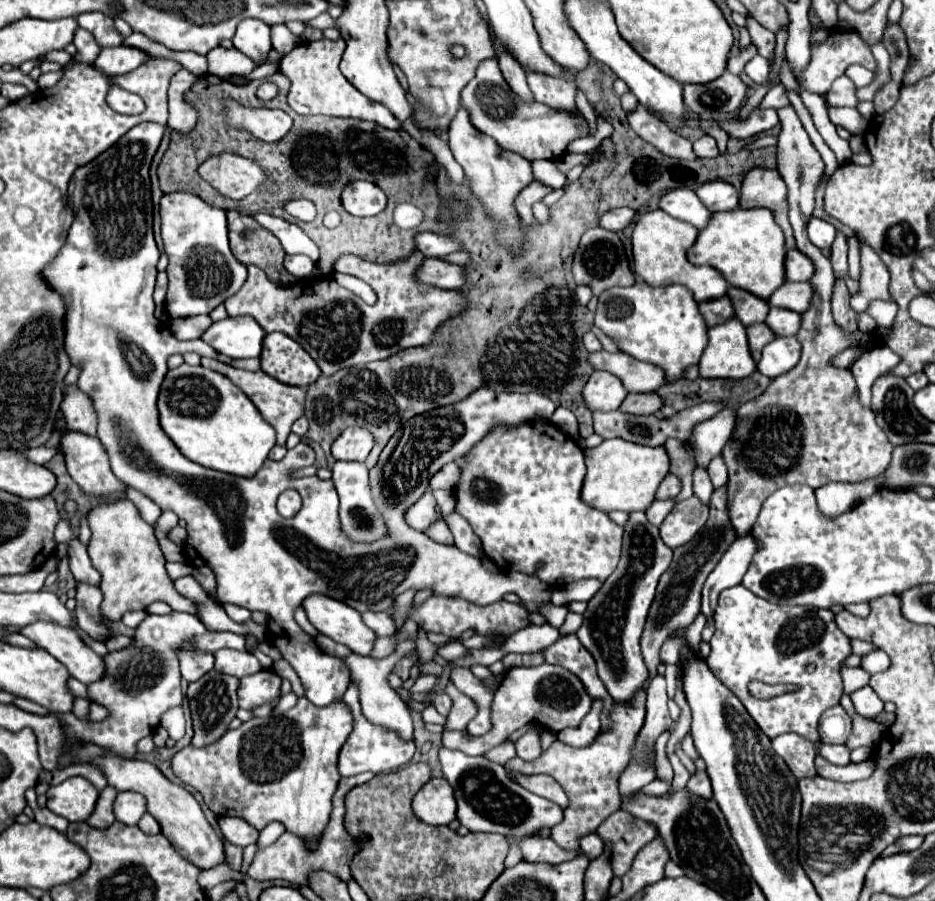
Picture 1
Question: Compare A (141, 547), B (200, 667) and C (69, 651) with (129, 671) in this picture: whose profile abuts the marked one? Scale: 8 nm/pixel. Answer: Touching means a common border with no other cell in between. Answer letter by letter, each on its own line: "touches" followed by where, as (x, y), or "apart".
A: touches (186, 611)
B: touches (187, 646)
C: touches (105, 675)

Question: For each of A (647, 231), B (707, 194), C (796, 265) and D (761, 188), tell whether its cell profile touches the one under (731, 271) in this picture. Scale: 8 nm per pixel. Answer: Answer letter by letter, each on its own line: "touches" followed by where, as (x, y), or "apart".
A: touches (705, 264)
B: touches (724, 210)
C: touches (783, 266)
D: touches (773, 218)

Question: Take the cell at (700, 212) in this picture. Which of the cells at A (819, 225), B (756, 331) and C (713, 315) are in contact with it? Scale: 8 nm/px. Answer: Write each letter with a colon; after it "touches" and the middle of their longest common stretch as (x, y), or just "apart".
A: apart
B: apart
C: apart

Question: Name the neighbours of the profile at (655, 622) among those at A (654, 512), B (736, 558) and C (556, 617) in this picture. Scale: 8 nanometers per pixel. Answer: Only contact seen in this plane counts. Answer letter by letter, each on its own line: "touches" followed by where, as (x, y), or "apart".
A: apart
B: touches (710, 572)
C: apart

